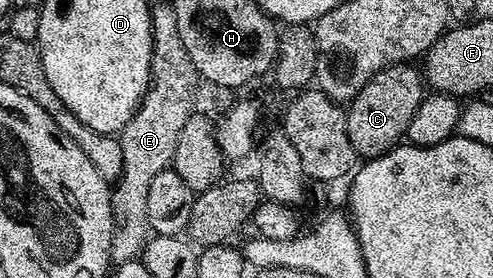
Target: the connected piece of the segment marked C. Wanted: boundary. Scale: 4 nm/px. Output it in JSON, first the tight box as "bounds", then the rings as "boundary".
{"bounds":[347,62,426,160],"boundary":[[[407,62],[395,63],[392,67],[382,69],[362,85],[362,89],[347,104],[348,132],[350,145],[354,145],[357,156],[365,160],[378,157],[392,150],[407,136],[410,117],[414,109],[423,101],[426,84],[421,72]]]}

